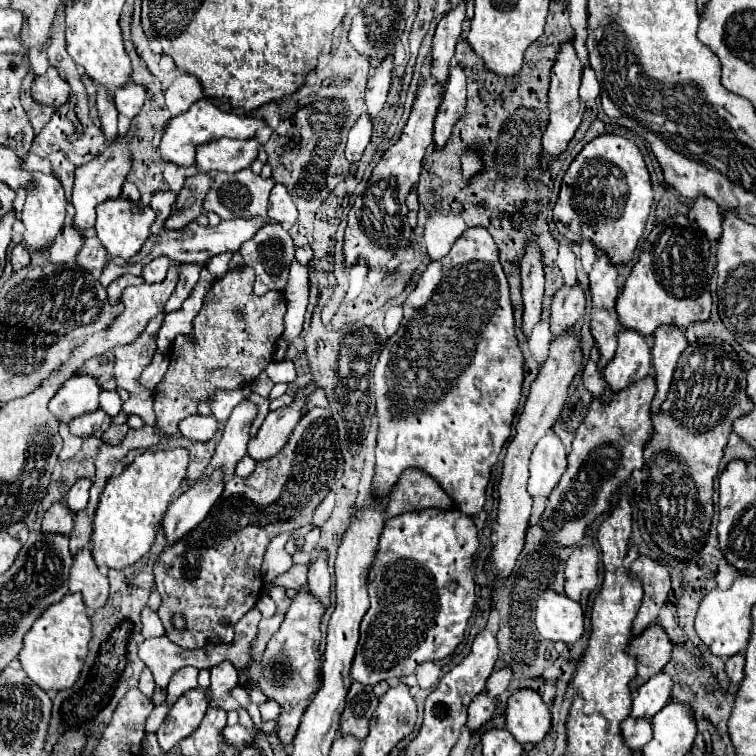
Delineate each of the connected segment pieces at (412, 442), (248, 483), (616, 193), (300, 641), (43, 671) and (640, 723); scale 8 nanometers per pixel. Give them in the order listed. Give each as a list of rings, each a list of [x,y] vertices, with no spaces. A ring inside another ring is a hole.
[[[466,229],[446,257],[426,267],[402,307],[402,325],[396,335],[386,341],[374,367],[378,445],[372,499],[386,501],[398,475],[408,467],[416,467],[436,479],[464,515],[476,515],[486,501],[490,469],[498,461],[500,449],[510,435],[524,379],[524,359],[514,333],[508,281],[498,261],[498,247],[488,229]]]
[[[312,409],[308,415],[300,419],[288,443],[280,449],[280,453],[264,463],[256,463],[256,469],[250,477],[240,479],[232,477],[232,483],[224,485],[224,493],[214,503],[212,511],[206,515],[202,523],[198,523],[186,537],[166,547],[154,563],[154,581],[156,589],[162,597],[162,605],[158,607],[158,617],[166,627],[166,637],[182,649],[202,649],[208,639],[218,637],[224,643],[232,643],[234,625],[240,617],[244,617],[260,599],[264,591],[264,579],[260,573],[262,557],[272,541],[272,537],[294,531],[312,523],[312,513],[318,503],[332,491],[336,481],[342,477],[344,459],[340,453],[336,423],[330,415],[330,409]],[[174,613],[182,613],[186,617],[186,631],[176,631],[170,623]],[[228,617],[230,625],[222,625],[220,619]]]
[[[600,135],[584,145],[568,167],[554,205],[554,223],[570,243],[590,241],[598,257],[606,255],[612,265],[626,265],[634,259],[650,205],[650,173],[640,149],[620,135]]]
[[[320,551],[320,555],[310,563],[308,587],[298,589],[280,629],[272,635],[272,639],[266,645],[266,651],[260,657],[258,687],[268,699],[274,699],[282,709],[280,717],[278,717],[278,731],[280,731],[280,739],[284,745],[290,745],[292,739],[296,737],[302,715],[308,709],[314,693],[320,687],[320,667],[322,667],[322,659],[320,659],[320,651],[318,651],[318,647],[320,647],[320,619],[324,613],[322,601],[326,603],[328,593],[330,593],[328,553]]]
[[[68,593],[62,601],[46,607],[30,631],[24,635],[20,649],[20,665],[28,673],[28,677],[40,685],[44,691],[62,691],[76,683],[84,659],[88,655],[90,643],[90,619],[86,613],[86,605],[80,593]]]
[[[626,717],[620,725],[620,733],[624,737],[624,743],[628,747],[632,747],[632,751],[638,751],[642,749],[650,737],[652,737],[652,725],[648,719],[632,719],[632,717]]]

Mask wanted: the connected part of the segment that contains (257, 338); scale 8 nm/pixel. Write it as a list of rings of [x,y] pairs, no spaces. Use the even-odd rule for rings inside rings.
[[[252,267],[230,269],[224,277],[216,279],[214,285],[208,289],[200,313],[194,317],[194,335],[196,343],[188,341],[186,337],[176,337],[172,349],[168,353],[170,365],[164,379],[156,385],[154,391],[154,413],[156,423],[144,425],[142,429],[130,429],[126,439],[116,445],[100,445],[96,455],[96,481],[90,489],[88,507],[76,513],[74,529],[70,533],[70,551],[76,555],[84,545],[90,543],[92,537],[92,519],[98,507],[100,493],[114,473],[114,467],[124,459],[124,455],[132,449],[148,449],[158,445],[160,439],[172,437],[178,431],[178,425],[188,415],[196,415],[196,405],[206,401],[214,395],[216,389],[236,389],[244,383],[254,381],[266,365],[272,361],[274,343],[284,333],[284,313],[286,313],[286,299],[280,291],[268,291],[262,297],[252,293],[254,285],[254,271]]]

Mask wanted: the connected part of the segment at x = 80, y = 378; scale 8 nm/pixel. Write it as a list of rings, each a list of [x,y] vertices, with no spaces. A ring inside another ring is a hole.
[[[78,373],[72,379],[68,379],[68,383],[64,383],[64,387],[54,395],[48,407],[52,413],[58,415],[62,423],[68,423],[74,417],[96,411],[100,407],[100,391],[102,387],[94,375]]]

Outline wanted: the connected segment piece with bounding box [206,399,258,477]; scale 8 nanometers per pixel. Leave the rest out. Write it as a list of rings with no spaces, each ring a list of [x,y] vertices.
[[[244,399],[234,407],[234,411],[232,411],[232,415],[224,427],[222,439],[216,445],[214,457],[206,469],[206,475],[210,475],[218,467],[224,469],[224,477],[234,475],[236,463],[246,453],[246,445],[250,441],[248,431],[250,431],[254,417],[256,417],[256,411],[258,411],[256,403],[252,403],[250,399]]]

